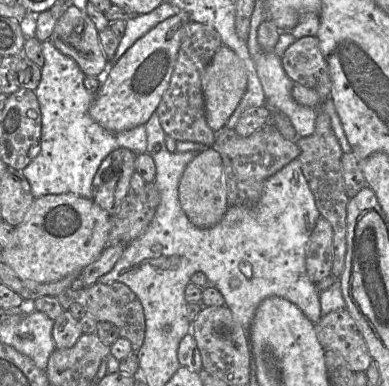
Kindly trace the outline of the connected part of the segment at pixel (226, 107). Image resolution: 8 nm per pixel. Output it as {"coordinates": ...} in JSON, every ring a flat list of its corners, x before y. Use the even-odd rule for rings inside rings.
{"coordinates":[[222,45,201,74,208,126,217,132,223,128,237,108,247,88,247,73,243,61,229,47]]}

